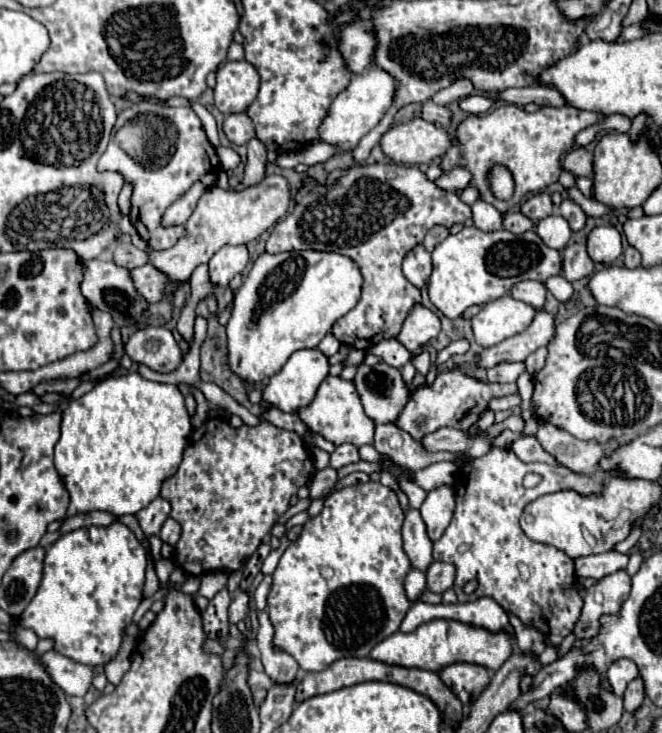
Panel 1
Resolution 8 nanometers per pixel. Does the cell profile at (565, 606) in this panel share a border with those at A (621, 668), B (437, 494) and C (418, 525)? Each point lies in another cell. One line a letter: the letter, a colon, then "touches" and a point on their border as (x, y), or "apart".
A: apart
B: touches (452, 514)
C: touches (432, 550)

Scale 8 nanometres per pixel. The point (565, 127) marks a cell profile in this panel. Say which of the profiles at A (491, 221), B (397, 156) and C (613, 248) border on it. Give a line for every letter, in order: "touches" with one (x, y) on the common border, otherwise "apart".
A: touches (491, 205)
B: touches (448, 148)
C: apart

